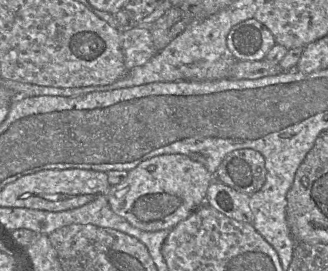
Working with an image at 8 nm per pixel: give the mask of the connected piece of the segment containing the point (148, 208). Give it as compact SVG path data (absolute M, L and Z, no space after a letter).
M162 154L147 159L130 170L123 182L110 187L107 192L107 199L110 207L116 214L142 231L171 230L206 202L207 189L213 180L214 175L203 164L192 160L188 156L182 154Z

